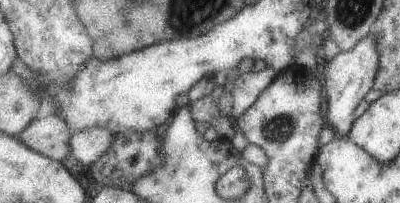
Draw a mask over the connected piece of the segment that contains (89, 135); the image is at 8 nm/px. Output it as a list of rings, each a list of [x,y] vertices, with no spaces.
[[[98,127],[77,131],[72,138],[72,154],[84,164],[94,164],[110,150],[110,146],[114,146],[116,140],[114,136],[116,133],[108,128]]]

